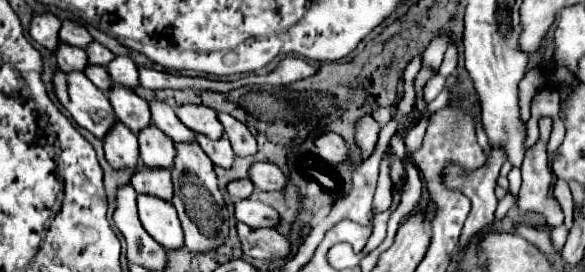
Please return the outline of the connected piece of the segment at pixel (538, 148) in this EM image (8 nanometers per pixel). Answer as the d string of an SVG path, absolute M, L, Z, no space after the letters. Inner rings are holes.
M540 117L538 127L540 127L540 137L538 137L538 141L530 149L526 149L526 157L524 157L524 163L522 163L522 187L520 187L520 193L516 197L516 207L518 207L520 213L536 211L536 213L544 215L544 219L550 225L558 227L564 221L564 213L562 213L558 201L552 195L554 173L550 169L548 151L546 151L546 143L548 143L548 137L550 137L550 131L552 131L552 117Z

